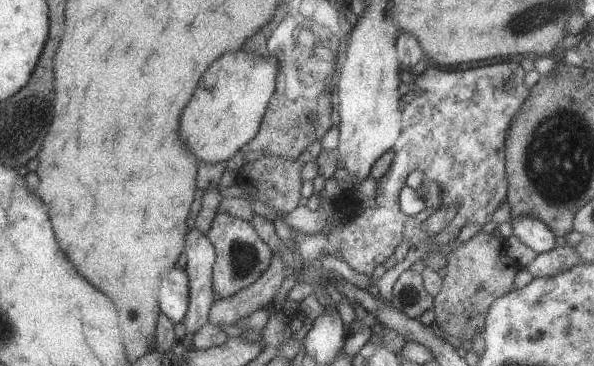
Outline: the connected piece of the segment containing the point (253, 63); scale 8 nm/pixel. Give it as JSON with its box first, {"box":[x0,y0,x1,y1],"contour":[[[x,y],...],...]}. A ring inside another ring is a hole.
{"box":[178,52,280,164],"contour":[[[232,52],[220,56],[202,74],[202,80],[198,82],[192,100],[180,114],[180,126],[178,126],[180,142],[202,162],[208,164],[226,162],[258,132],[267,104],[274,94],[274,78],[278,69],[280,67],[277,66],[277,60],[272,56],[263,58],[244,54],[244,52]]]}

